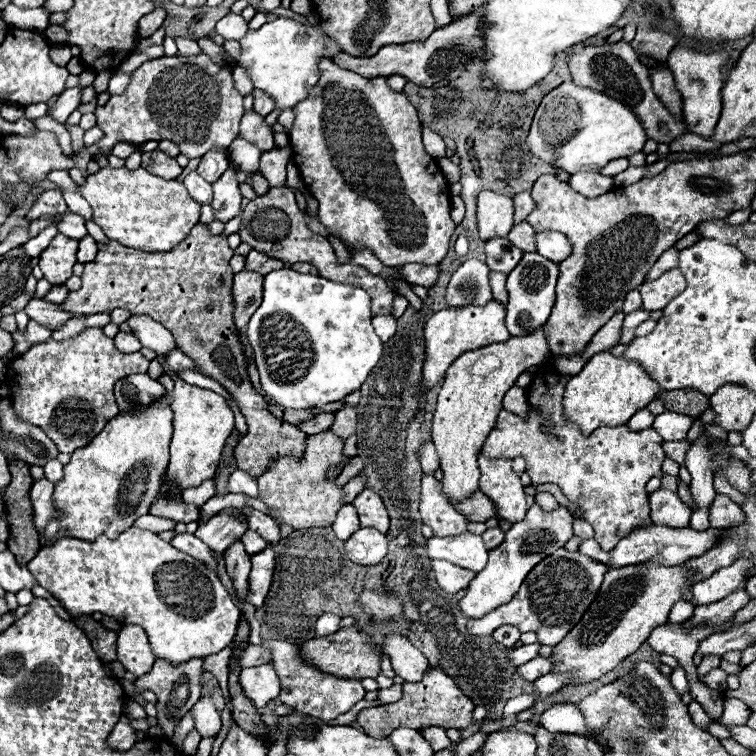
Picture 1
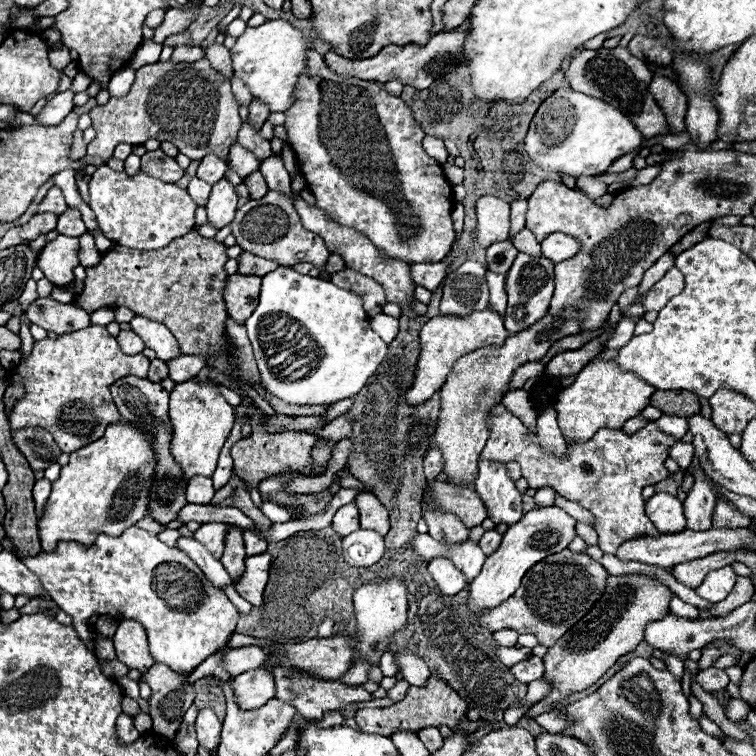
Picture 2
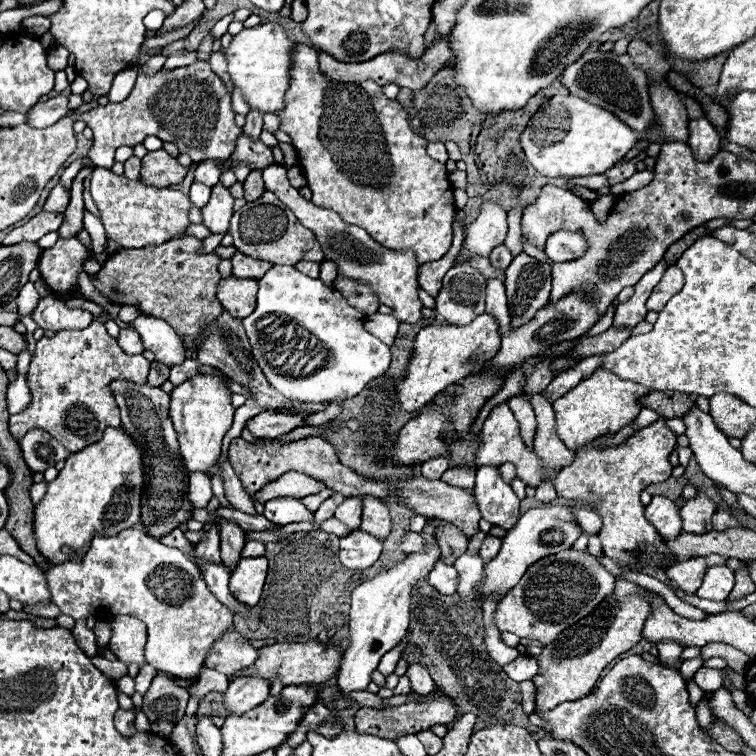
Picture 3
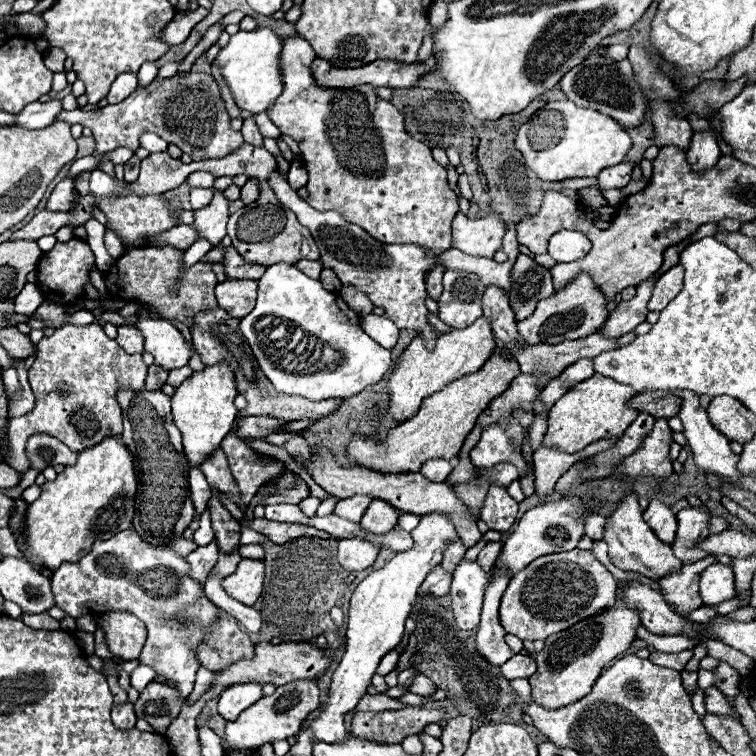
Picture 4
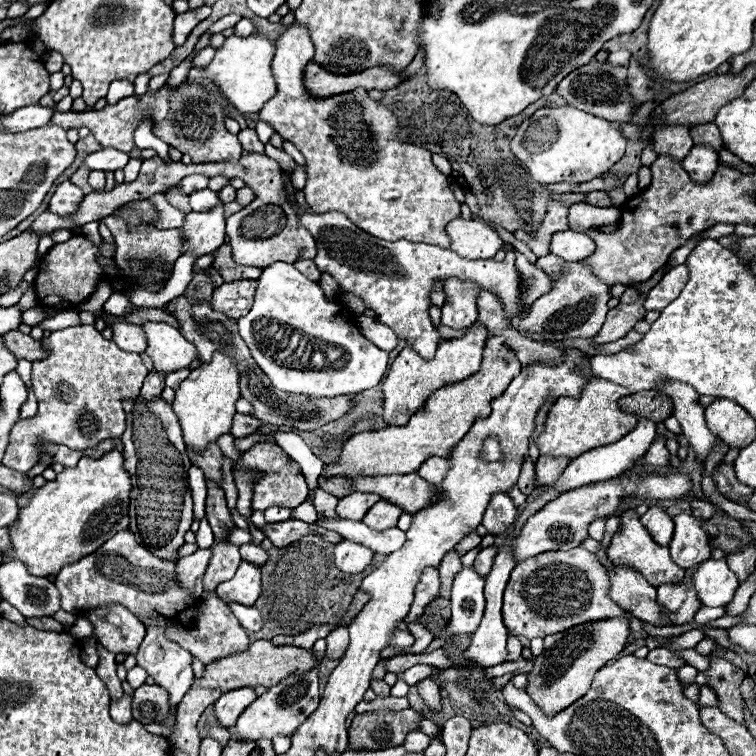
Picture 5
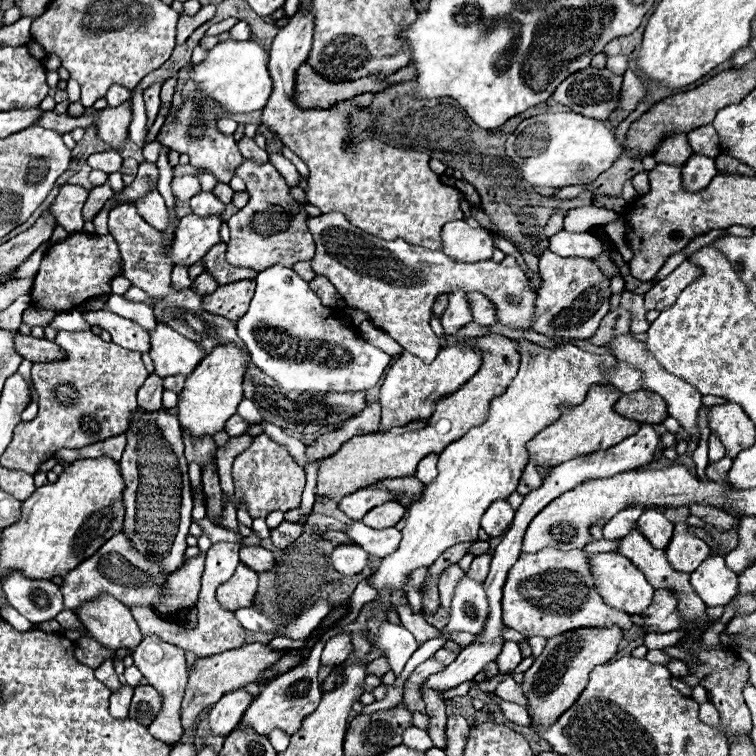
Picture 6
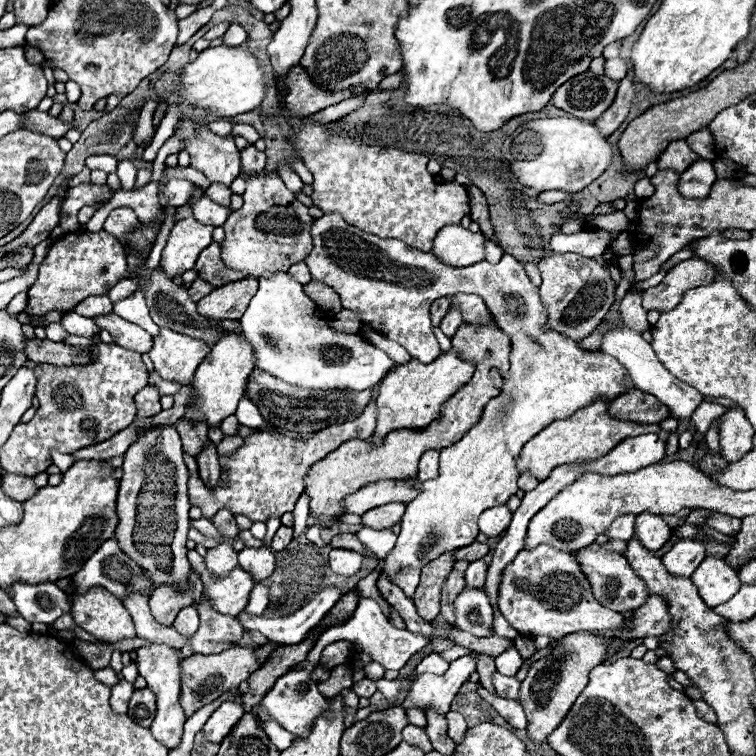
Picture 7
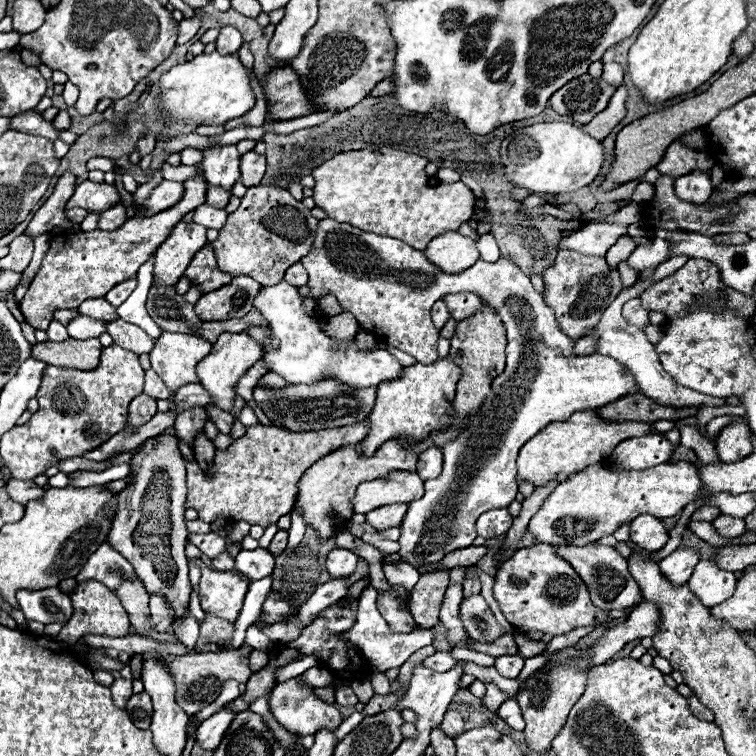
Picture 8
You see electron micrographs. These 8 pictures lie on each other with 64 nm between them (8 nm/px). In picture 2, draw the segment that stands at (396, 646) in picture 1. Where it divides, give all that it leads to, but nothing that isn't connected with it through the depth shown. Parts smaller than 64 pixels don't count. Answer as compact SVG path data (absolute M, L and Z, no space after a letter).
M402 650L402 652L396 652L396 664L402 670L404 680L408 680L412 686L424 688L428 684L430 672L428 672L428 666L424 664L422 658L418 658L418 656Z

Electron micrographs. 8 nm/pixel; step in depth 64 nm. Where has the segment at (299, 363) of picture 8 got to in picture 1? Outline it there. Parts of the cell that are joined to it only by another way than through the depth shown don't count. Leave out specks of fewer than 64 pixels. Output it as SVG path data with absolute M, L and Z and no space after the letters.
M282 268L282 270L274 270L270 274L264 276L264 298L262 298L262 304L260 308L252 314L250 322L248 322L248 340L254 348L254 358L256 358L256 366L258 366L258 372L260 372L260 382L262 382L262 390L280 406L284 408L314 408L314 406L324 406L324 404L330 404L330 402L338 402L338 400L344 400L348 394L360 390L360 386L364 384L364 380L368 378L368 374L372 372L372 368L380 362L382 358L382 352L384 352L384 346L382 346L382 340L376 336L374 328L372 328L372 314L370 314L370 298L364 290L360 288L354 288L354 286L346 286L346 284L338 284L338 282L332 282L332 280L326 280L322 276L312 276L312 274L300 274L296 270L290 270L290 268Z

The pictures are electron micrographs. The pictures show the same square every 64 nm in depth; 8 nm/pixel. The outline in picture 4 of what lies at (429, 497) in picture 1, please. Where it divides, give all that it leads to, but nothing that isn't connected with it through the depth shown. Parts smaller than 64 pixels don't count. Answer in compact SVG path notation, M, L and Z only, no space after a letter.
M460 540L452 542L452 544L446 548L446 552L444 552L444 560L442 560L442 564L440 564L440 566L444 568L444 572L454 572L456 566L462 562L464 552L466 552L466 548L464 548L464 544L462 544Z

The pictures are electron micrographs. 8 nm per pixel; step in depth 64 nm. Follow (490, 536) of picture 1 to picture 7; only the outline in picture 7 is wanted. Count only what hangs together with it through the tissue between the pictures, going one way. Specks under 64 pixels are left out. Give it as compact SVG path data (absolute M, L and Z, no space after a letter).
M482 560L470 562L470 566L466 570L466 576L464 576L466 588L482 588L484 580L486 580L486 570L488 570L488 566Z

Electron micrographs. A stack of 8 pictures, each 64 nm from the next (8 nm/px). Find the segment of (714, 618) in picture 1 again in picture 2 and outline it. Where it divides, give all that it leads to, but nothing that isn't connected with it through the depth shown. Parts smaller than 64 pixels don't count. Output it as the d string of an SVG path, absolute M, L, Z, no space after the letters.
M738 576L734 590L728 594L726 600L714 604L708 610L700 610L700 618L712 618L712 616L726 616L728 612L732 612L734 608L742 606L748 602L748 598L754 594L754 584L750 578L746 576Z

